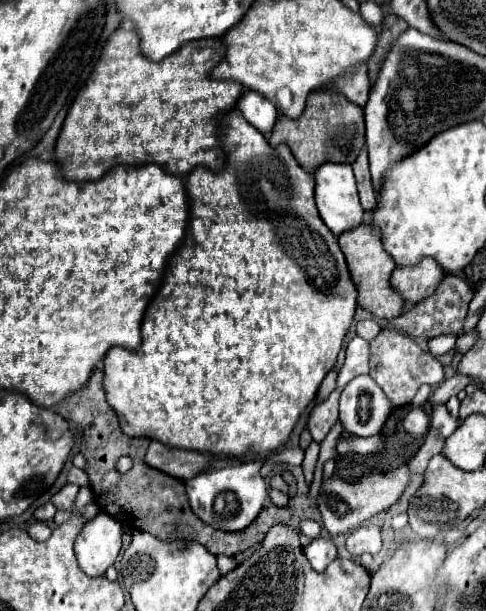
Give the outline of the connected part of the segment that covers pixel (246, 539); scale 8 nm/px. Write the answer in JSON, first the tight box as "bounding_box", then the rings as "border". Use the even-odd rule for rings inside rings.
{"bounding_box":[57,370,291,556],"border":[[[95,370],[91,380],[87,382],[87,386],[73,392],[71,396],[67,396],[59,404],[57,412],[63,418],[67,418],[69,422],[73,420],[77,426],[83,424],[83,430],[85,430],[83,454],[87,458],[85,472],[89,474],[91,490],[95,492],[95,504],[103,512],[109,512],[119,522],[127,524],[127,528],[145,530],[159,540],[177,540],[177,538],[179,540],[197,540],[215,556],[217,554],[235,556],[237,552],[243,552],[243,550],[255,546],[257,542],[261,542],[271,526],[275,526],[291,516],[289,508],[277,508],[271,504],[269,508],[263,508],[261,514],[257,516],[257,520],[243,532],[221,532],[221,530],[215,530],[215,528],[203,524],[189,508],[183,482],[143,464],[143,456],[145,456],[145,450],[151,440],[149,438],[131,438],[131,436],[123,434],[117,414],[107,404],[109,402],[105,398],[103,374],[99,370]],[[121,456],[131,456],[135,462],[133,468],[125,474],[121,474],[115,468],[115,464]]]}

